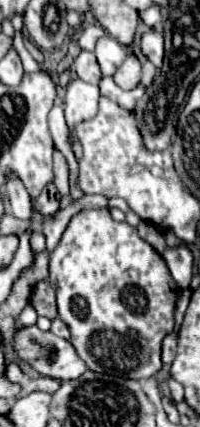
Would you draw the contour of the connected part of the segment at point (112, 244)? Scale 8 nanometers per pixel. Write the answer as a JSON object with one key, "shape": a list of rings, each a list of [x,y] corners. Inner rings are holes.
{"shape":[[[108,208],[80,210],[70,220],[56,250],[50,254],[50,284],[56,290],[58,316],[70,328],[70,342],[90,370],[142,380],[154,376],[162,368],[162,340],[174,330],[178,286],[170,276],[164,258],[138,236],[134,226],[112,220]]]}

